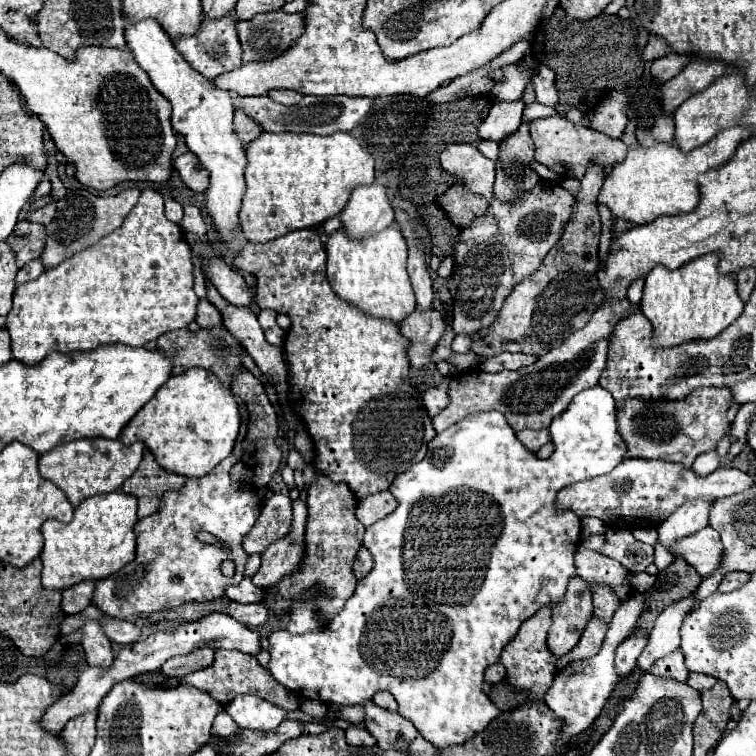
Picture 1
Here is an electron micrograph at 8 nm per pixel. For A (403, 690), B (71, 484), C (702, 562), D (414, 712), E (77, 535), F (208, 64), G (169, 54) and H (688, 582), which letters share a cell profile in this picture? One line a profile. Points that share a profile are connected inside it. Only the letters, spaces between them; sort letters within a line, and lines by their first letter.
A D
B
C
E
F
G
H

